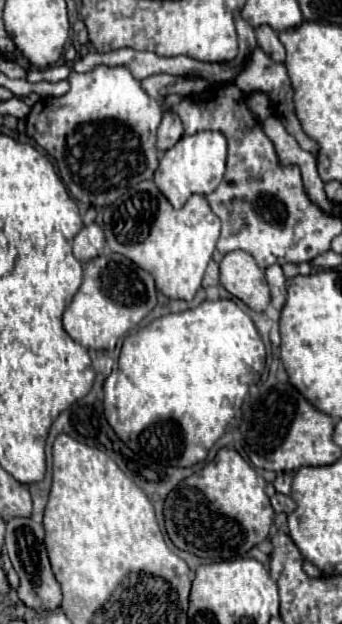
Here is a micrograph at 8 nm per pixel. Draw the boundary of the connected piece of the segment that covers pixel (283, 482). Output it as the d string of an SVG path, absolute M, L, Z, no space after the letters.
M280 473L274 481L274 488L276 492L282 493L284 495L290 495L290 487L292 485L292 473Z

